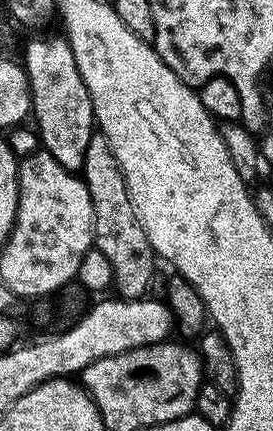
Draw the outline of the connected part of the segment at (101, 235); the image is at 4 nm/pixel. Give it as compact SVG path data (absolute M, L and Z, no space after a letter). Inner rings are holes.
M99 130L94 131L87 146L87 158L83 162L80 175L91 194L95 210L94 245L103 250L103 254L113 267L113 286L116 295L122 300L139 300L146 295L149 283L153 280L153 260L155 253L147 234L135 218L131 198L127 194L127 182L121 173L119 162L111 150L111 142Z

